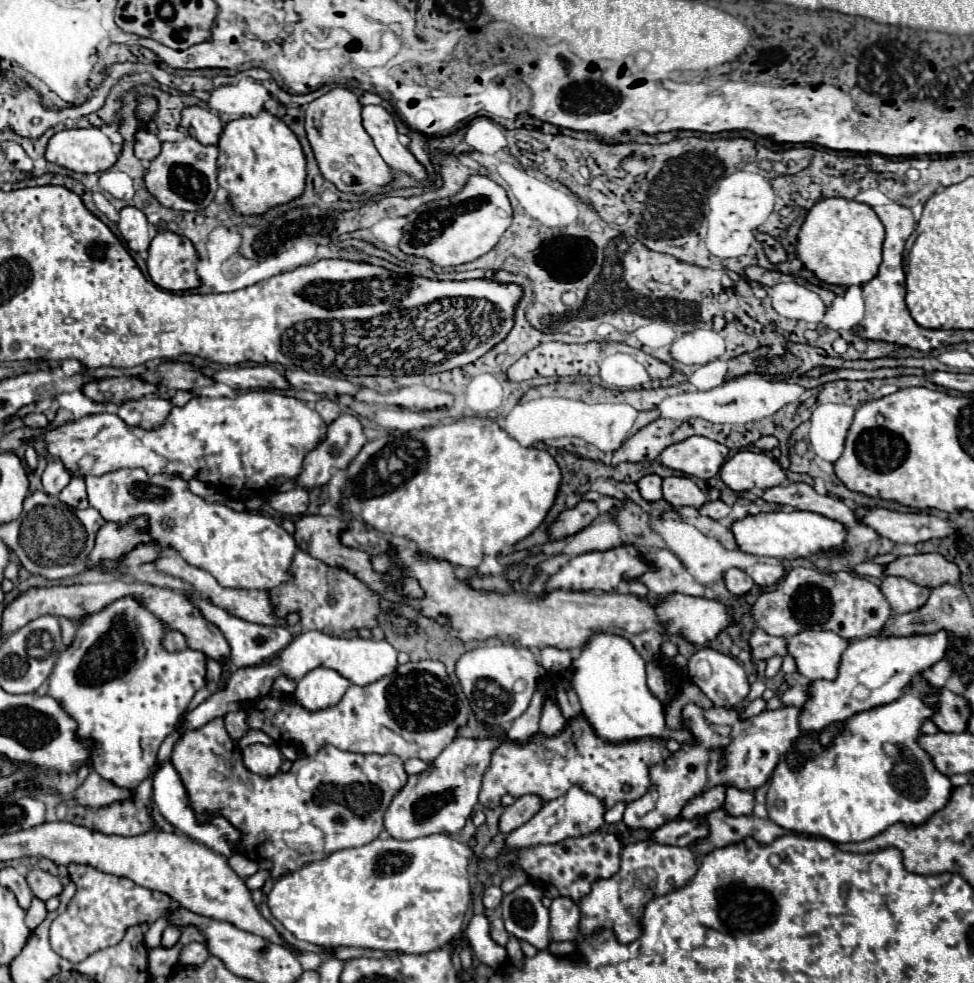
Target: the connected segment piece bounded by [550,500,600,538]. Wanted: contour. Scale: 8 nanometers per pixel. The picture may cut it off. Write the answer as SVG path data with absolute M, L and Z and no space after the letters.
M580 500L572 510L564 510L556 522L550 526L552 538L564 538L570 534L576 534L578 530L586 528L600 516L600 510L596 502L592 500Z

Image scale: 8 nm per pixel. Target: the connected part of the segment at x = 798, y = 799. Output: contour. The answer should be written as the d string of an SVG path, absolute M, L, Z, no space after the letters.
M922 678L910 682L898 700L870 708L866 712L858 712L844 720L844 728L836 734L828 748L822 748L814 740L814 730L804 732L794 742L798 754L804 756L802 764L792 766L782 756L772 774L766 796L768 818L786 830L822 836L832 842L864 842L878 836L896 822L904 822L908 826L918 826L926 822L934 812L944 808L952 792L950 778L934 766L930 754L918 744L922 724L936 714L936 708L928 706L926 698L938 692L940 688L932 686Z

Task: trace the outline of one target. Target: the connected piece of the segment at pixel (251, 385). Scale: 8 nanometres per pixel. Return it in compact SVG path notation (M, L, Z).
M232 366L212 374L214 382L224 382L234 390L254 390L254 388L290 388L282 374L272 366Z

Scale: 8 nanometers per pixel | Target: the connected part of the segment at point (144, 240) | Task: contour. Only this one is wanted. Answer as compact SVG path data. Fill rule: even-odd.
M124 206L120 210L120 220L118 220L118 230L122 238L126 240L128 248L134 252L146 252L150 246L150 234L148 234L148 222L146 216L134 208L134 206Z

